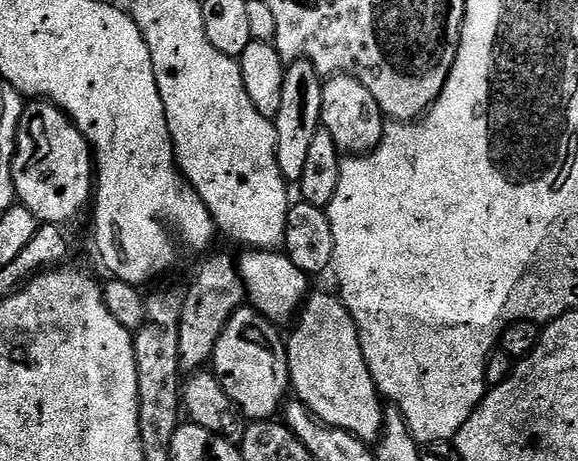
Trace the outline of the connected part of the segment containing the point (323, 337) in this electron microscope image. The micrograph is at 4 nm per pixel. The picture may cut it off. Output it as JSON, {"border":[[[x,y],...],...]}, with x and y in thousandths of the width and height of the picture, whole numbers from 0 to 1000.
{"border":[[[542,633],[529,644],[517,679],[512,683],[510,698],[516,698],[516,707],[509,711],[507,727],[498,727],[497,757],[500,761],[500,826],[512,870],[522,872],[542,902],[552,913],[561,915],[562,922],[576,924],[581,933],[592,933],[602,941],[612,941],[612,946],[623,950],[625,957],[633,963],[645,963],[645,957],[657,946],[659,922],[666,915],[666,898],[659,892],[663,866],[659,857],[652,852],[652,835],[642,816],[642,807],[635,798],[635,781],[628,781],[628,755],[621,746],[621,720],[618,718],[614,694],[607,685],[607,677],[592,659],[588,644],[585,644],[581,636],[547,638],[547,633]]]}

